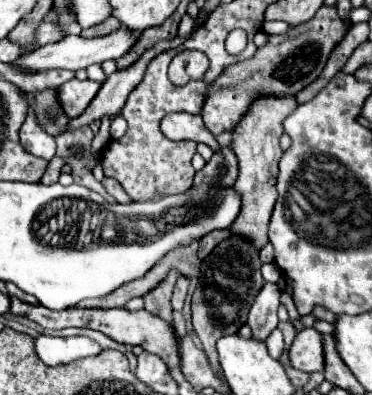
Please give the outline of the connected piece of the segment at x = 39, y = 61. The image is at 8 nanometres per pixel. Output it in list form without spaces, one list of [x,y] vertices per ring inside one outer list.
[[[120,27],[110,35],[104,37],[92,37],[92,39],[84,39],[80,35],[66,35],[64,39],[52,43],[52,45],[44,45],[40,49],[34,49],[32,53],[24,53],[24,57],[20,57],[16,61],[18,67],[26,69],[26,71],[46,71],[46,69],[70,69],[70,71],[78,71],[78,69],[86,69],[94,63],[104,63],[108,59],[120,59],[124,53],[128,53],[132,49],[132,45],[138,41],[140,31],[132,31],[128,27]]]

